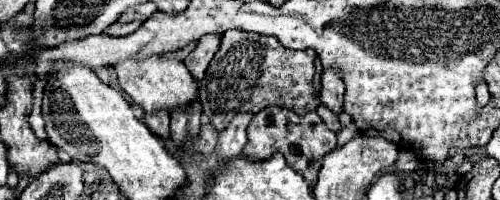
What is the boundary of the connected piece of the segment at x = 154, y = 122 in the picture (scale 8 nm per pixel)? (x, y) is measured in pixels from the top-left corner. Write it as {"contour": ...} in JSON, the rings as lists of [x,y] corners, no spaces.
{"contour":[[[157,111],[157,113],[147,113],[145,125],[161,139],[169,137],[169,113],[167,111]]]}

